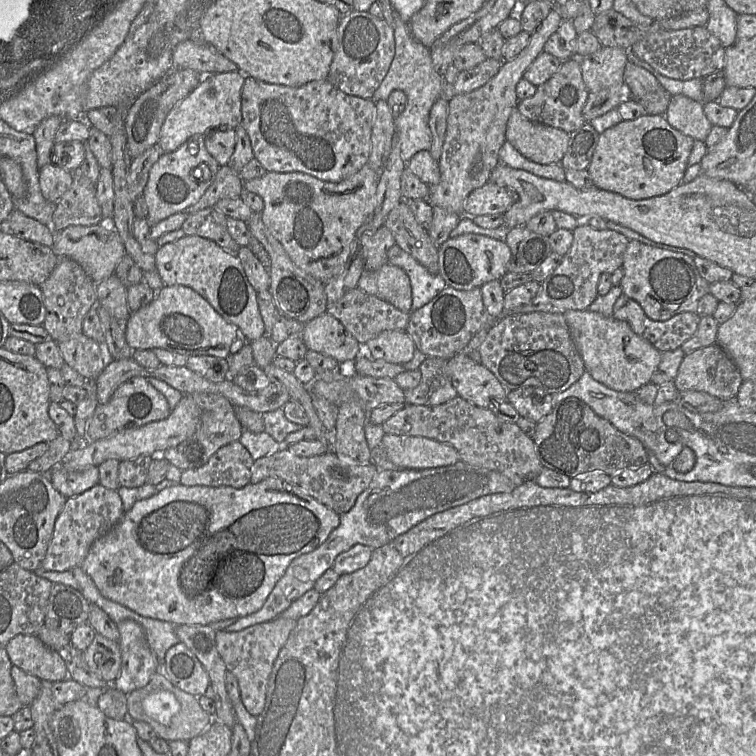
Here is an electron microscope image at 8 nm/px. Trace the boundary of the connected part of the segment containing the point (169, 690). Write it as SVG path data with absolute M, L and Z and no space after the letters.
M155 672L145 686L127 695L125 720L140 720L148 723L157 737L168 742L174 740L188 742L209 726L212 717L201 708L196 696L173 685L162 673Z

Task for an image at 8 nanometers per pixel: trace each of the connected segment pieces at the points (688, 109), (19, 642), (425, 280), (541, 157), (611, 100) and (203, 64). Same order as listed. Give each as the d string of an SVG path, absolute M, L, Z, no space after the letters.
M679 94L671 96L664 117L676 130L702 142L713 126L704 113L703 103Z
M18 634L4 649L12 665L40 680L56 682L69 678L59 652L46 646L36 635Z
M404 250L393 258L388 258L388 263L402 268L409 276L412 289L412 310L417 310L444 288L447 287L442 276L429 272L421 263Z
M517 109L508 120L506 140L527 159L539 164L560 164L569 144L569 133L534 123Z
M624 82L598 92L589 93L582 109L582 116L586 123L589 123L594 118L616 109L622 102L628 99L631 99L629 97L629 88Z
M199 40L179 43L172 55L173 67L189 68L202 75L235 72L238 67L209 44Z

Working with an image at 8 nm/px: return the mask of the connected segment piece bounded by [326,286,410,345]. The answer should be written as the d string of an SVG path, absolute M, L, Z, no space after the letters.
M358 286L330 304L326 312L338 319L361 345L365 345L383 331L406 331L410 319L410 313L403 312L389 302L362 291Z

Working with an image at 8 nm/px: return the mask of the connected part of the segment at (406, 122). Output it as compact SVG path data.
M393 9L395 55L389 71L376 90L372 100L387 101L395 91L403 91L407 96L404 112L394 119L395 136L399 142L401 157L408 163L420 151L429 151L432 144L432 134L429 128L429 114L434 103L446 97L452 98L451 90L444 76L438 74L433 67L431 49L425 47L411 33L409 23L405 23Z

